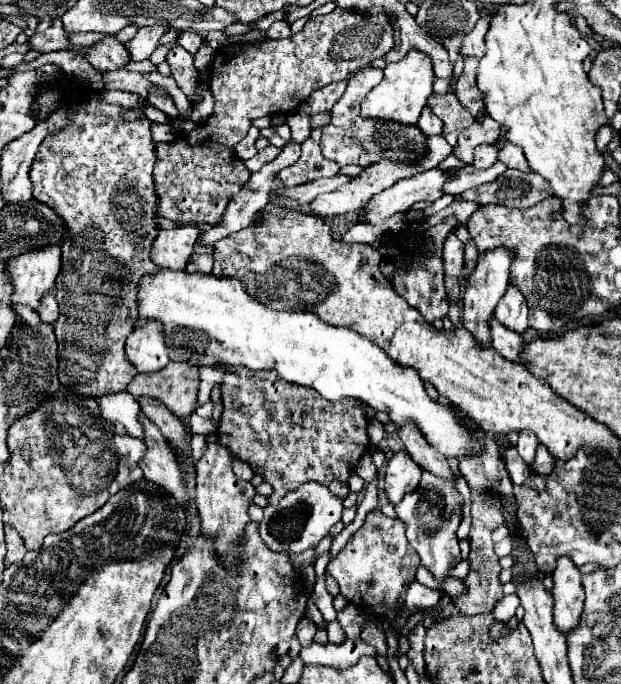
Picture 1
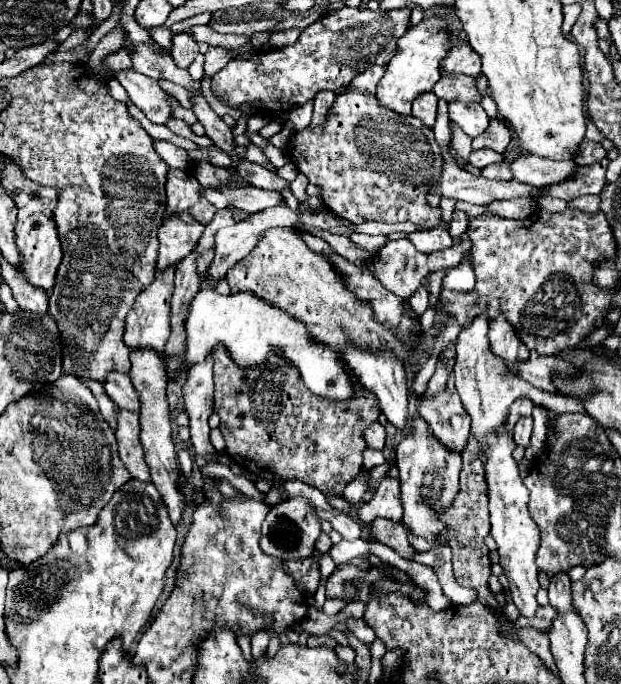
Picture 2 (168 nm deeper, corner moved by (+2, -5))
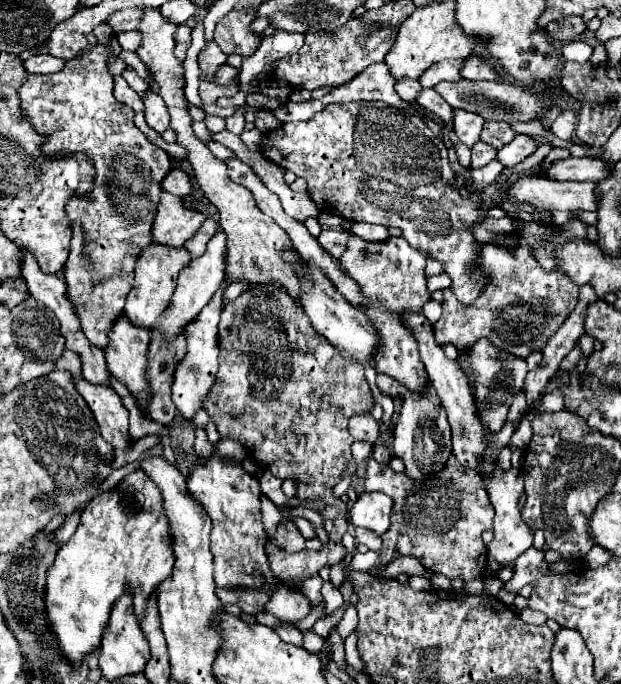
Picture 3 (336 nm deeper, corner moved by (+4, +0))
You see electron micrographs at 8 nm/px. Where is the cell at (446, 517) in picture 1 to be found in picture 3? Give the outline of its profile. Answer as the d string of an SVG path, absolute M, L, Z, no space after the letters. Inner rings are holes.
M378 374L376 384L390 398L402 400L400 416L394 430L394 454L406 464L406 474L410 478L426 478L430 472L442 470L444 462L452 454L452 446L450 446L450 430L448 430L444 406L440 404L434 386L426 386L420 394L412 394L412 390L408 390L398 380L384 374Z

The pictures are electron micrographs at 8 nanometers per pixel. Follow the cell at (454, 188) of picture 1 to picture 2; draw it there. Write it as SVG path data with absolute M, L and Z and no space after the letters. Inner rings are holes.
M502 161L502 163L496 163L496 165L490 165L486 169L482 169L482 177L484 179L492 179L492 181L506 181L510 179L510 163L508 161Z

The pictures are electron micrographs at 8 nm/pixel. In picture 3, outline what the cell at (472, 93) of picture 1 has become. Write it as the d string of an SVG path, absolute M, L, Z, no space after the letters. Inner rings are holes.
M454 110L454 132L460 138L462 144L472 148L480 140L480 130L482 130L484 118L478 114L466 112L466 110Z

